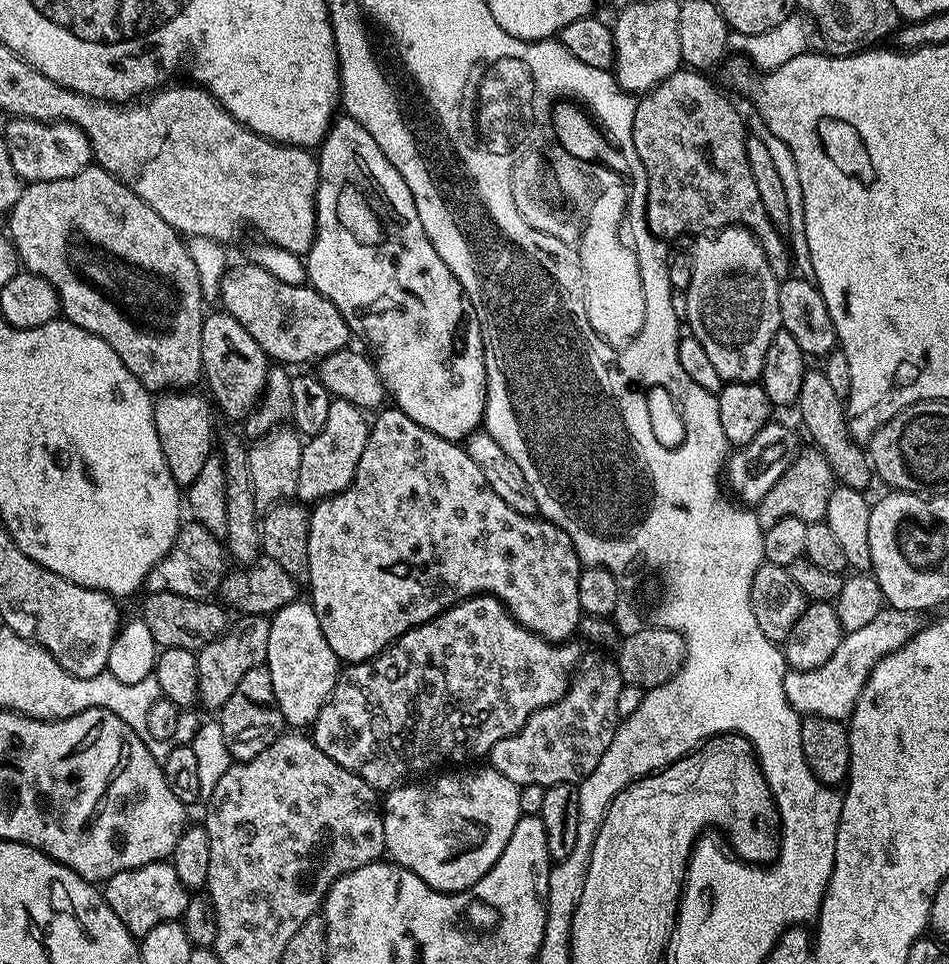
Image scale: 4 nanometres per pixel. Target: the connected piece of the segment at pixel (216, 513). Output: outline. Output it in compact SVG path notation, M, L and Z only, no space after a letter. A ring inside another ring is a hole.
M216 456L210 457L202 466L196 477L189 481L189 488L186 488L186 504L190 506L189 515L206 526L210 534L214 534L219 540L226 540L226 552L229 557L237 560L237 565L247 566L256 559L262 548L262 532L252 520L248 520L248 512L244 508L232 508L228 512L228 487L226 483L225 467L223 461ZM229 518L229 522L227 522ZM228 524L232 529L228 532Z

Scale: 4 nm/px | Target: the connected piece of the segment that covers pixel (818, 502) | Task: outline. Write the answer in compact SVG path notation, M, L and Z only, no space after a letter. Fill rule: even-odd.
M808 446L805 452L793 455L787 461L788 469L768 485L768 493L760 500L755 509L761 528L769 528L787 516L803 520L805 524L823 521L828 514L828 499L832 496L834 477L830 462L815 447Z

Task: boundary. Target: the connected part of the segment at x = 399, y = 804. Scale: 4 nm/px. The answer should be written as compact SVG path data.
M491 766L484 768L472 768L469 772L448 772L445 776L440 776L437 780L432 780L429 784L412 784L413 782L405 782L389 791L388 796L382 800L382 815L384 817L384 846L387 855L391 857L397 864L401 864L403 868L408 868L414 874L418 874L418 878L422 878L422 882L426 882L431 888L437 888L440 892L463 892L477 884L483 876L488 875L488 871L494 866L494 862L502 854L502 850L508 845L510 834L514 830L514 826L520 821L522 815L520 810L520 788L514 782L510 782L510 778L506 778L506 774L498 774L498 770L494 770Z

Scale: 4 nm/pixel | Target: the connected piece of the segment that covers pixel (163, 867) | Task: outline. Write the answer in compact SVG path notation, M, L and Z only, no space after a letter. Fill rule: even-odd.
M162 860L114 874L109 880L103 881L102 895L110 910L118 914L122 926L126 926L126 930L137 938L144 937L162 922L180 920L190 899L189 889L178 878L172 863Z

